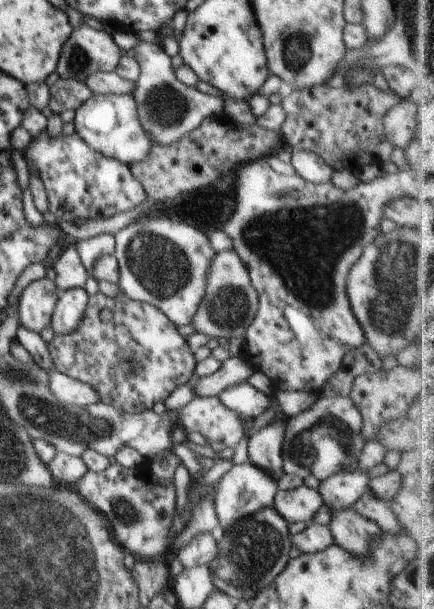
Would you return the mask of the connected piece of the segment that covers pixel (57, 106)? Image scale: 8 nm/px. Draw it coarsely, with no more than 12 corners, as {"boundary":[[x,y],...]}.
{"boundary":[[60,78],[49,87],[49,108],[77,110],[93,92]]}

